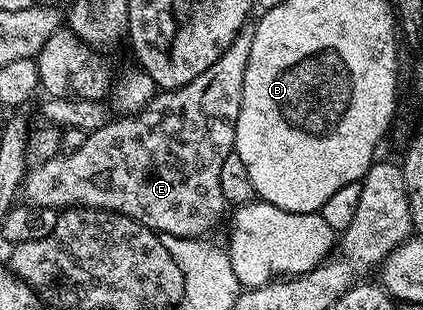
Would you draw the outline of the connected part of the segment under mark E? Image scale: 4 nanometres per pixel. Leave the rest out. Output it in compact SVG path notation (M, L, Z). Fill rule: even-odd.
M245 27L238 31L234 43L218 58L213 65L206 67L198 79L190 79L177 89L166 89L157 92L149 101L144 104L143 109L135 115L120 115L115 119L109 119L102 127L98 127L92 133L89 133L86 143L82 143L80 149L70 149L61 151L55 157L46 159L41 165L31 166L24 174L24 183L22 186L22 201L25 205L34 207L46 207L63 211L65 209L75 209L83 207L86 209L111 209L113 213L121 213L130 219L140 221L146 228L155 231L157 234L169 233L175 237L195 237L197 239L208 235L208 232L220 221L220 216L226 210L226 202L222 195L222 163L234 152L236 144L236 120L238 111L242 107L242 83L244 82L244 72L246 63L250 63L250 43L252 42L252 29Z

